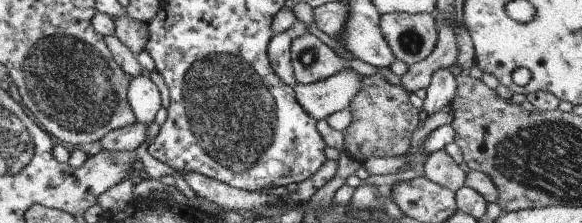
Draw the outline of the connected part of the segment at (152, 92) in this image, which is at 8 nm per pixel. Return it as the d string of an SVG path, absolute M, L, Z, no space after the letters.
M139 75L130 79L126 90L126 101L142 125L149 126L160 108L160 95L149 78Z

